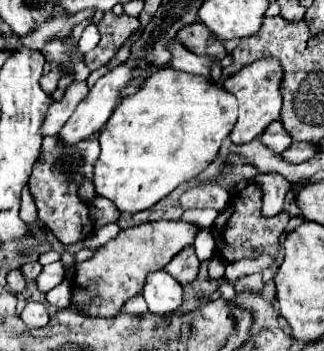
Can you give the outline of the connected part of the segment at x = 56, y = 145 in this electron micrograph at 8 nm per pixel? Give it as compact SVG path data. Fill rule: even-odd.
M101 130L91 134L91 138L77 142L75 146L65 146L65 142L59 142L57 136L45 136L41 158L35 162L33 174L29 178L29 190L35 198L39 218L65 244L81 242L93 234L93 224L89 220L89 208L79 198L77 190L85 180L93 180L93 164L99 158L99 134Z

